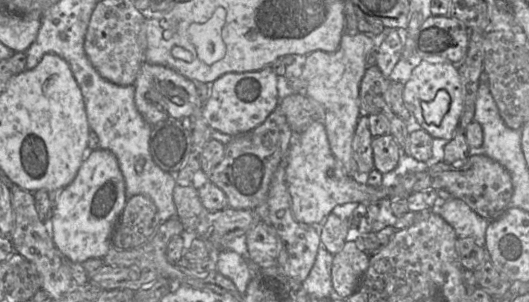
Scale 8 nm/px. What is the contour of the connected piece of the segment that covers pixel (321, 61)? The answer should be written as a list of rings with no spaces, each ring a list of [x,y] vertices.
[[[343,33],[340,45],[334,52],[314,51],[305,56],[301,77],[306,82],[305,95],[324,108],[323,124],[334,157],[349,176],[361,176],[352,155],[352,141],[361,111],[359,87],[366,70],[367,54],[377,48],[377,40],[370,35]]]

